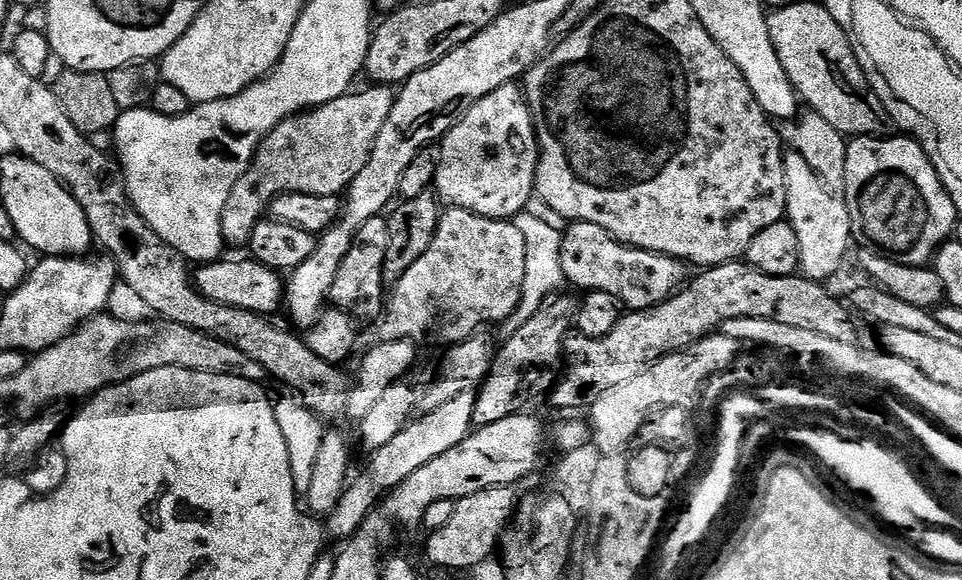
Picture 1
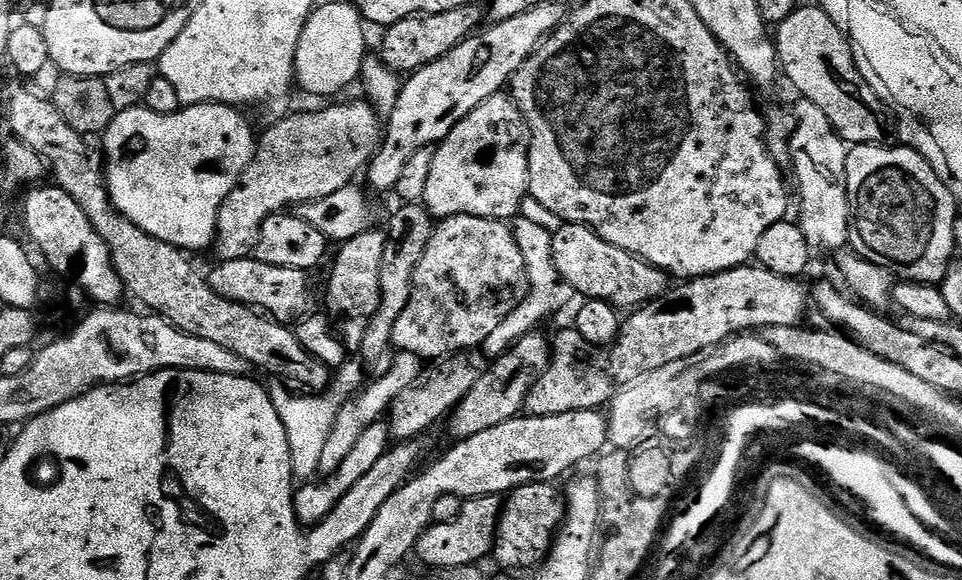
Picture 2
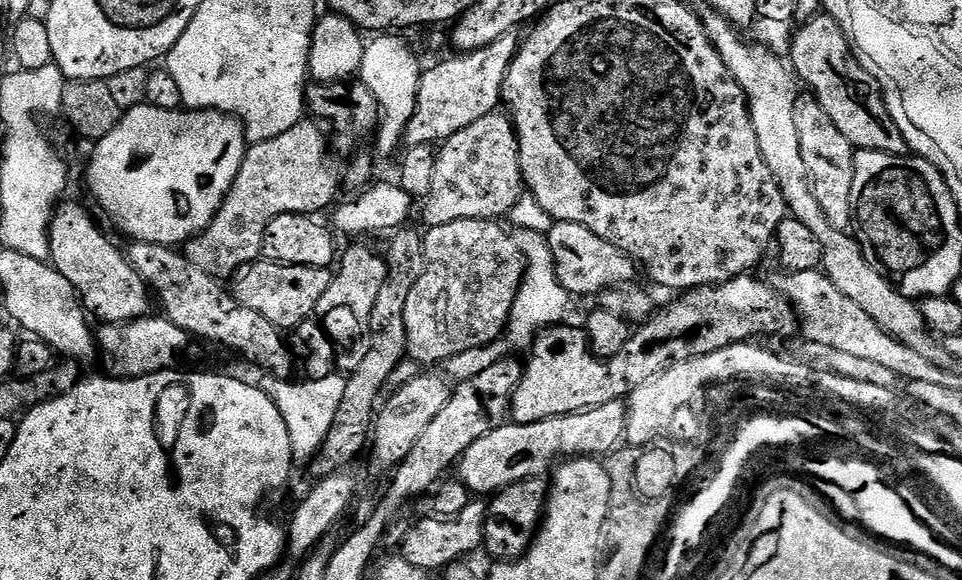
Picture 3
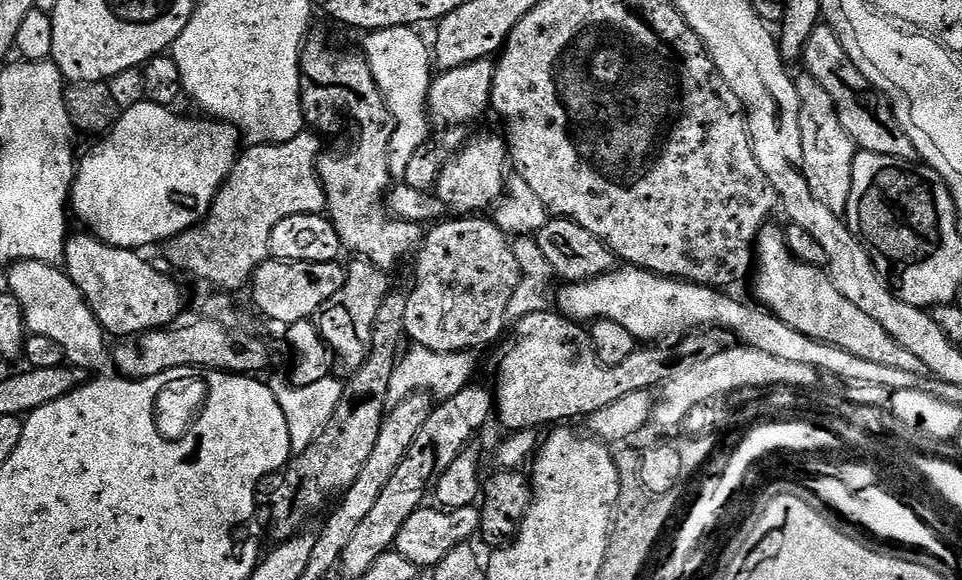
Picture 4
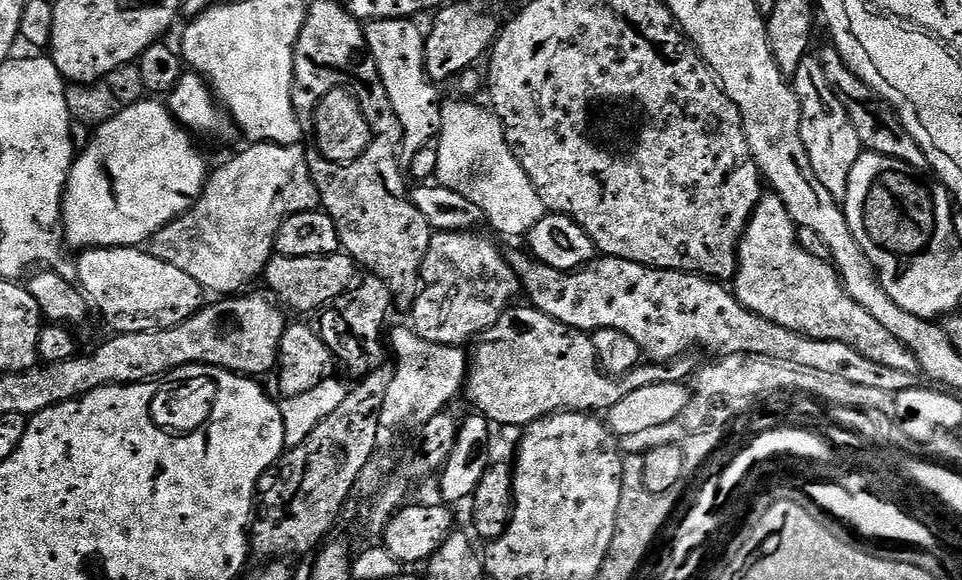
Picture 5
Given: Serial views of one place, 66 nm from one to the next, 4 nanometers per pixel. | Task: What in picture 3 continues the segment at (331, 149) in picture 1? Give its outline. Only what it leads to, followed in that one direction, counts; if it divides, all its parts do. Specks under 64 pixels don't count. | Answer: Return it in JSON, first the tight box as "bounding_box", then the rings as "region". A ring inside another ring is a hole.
{"bounding_box":[186,118,342,278],"region":[[[305,118],[290,130],[286,130],[286,134],[278,134],[278,138],[270,138],[266,142],[258,142],[249,147],[238,170],[238,178],[234,178],[230,190],[224,195],[224,200],[210,226],[206,231],[192,237],[186,245],[188,260],[194,262],[198,270],[206,270],[206,274],[217,278],[231,277],[242,266],[261,259],[266,226],[270,226],[270,222],[278,218],[278,214],[293,212],[310,216],[320,214],[323,208],[331,209],[337,203],[336,191],[340,188],[342,172],[336,169],[336,164],[328,153],[328,140],[324,137],[323,130],[315,123],[319,124],[315,119]]]}

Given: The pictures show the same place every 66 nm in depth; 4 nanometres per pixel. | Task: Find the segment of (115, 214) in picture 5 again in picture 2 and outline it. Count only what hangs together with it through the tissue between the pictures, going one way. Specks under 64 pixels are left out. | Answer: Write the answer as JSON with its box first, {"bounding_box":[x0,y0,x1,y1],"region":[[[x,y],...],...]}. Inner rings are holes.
{"bounding_box":[102,104,258,254],"region":[[[189,104],[181,107],[180,111],[174,114],[154,114],[154,110],[143,106],[131,108],[125,112],[117,112],[116,117],[110,122],[110,126],[102,133],[102,141],[104,140],[102,155],[106,161],[106,179],[112,205],[123,216],[130,218],[130,222],[134,222],[134,226],[142,226],[142,230],[146,230],[146,234],[179,248],[185,253],[193,254],[192,252],[200,252],[203,248],[211,249],[216,239],[216,223],[220,217],[222,202],[226,202],[226,198],[239,182],[240,175],[250,166],[258,147],[258,132],[252,129],[251,122],[240,112],[243,111],[239,107],[230,104]]]}

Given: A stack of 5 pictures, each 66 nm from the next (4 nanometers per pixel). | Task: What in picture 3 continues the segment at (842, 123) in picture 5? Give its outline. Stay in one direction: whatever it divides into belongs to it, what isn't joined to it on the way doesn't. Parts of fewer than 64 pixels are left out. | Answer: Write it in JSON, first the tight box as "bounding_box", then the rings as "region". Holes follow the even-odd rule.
{"bounding_box":[796,94,854,230],"region":[[[800,94],[796,98],[796,121],[798,122],[798,146],[802,150],[802,162],[806,162],[806,174],[812,183],[814,198],[822,206],[822,214],[835,228],[844,230],[853,223],[852,187],[854,186],[854,149],[844,137],[842,130],[834,126],[830,114],[811,94]]]}

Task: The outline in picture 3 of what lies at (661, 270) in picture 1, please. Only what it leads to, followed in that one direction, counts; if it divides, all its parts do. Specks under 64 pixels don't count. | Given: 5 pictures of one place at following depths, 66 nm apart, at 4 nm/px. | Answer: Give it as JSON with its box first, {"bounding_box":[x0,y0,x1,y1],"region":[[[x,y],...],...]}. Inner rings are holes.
{"bounding_box":[547,222,638,296],"region":[[[556,222],[547,232],[550,254],[562,286],[573,296],[592,296],[603,294],[617,286],[628,286],[638,273],[638,265],[628,253],[618,250],[606,238],[598,238],[594,230],[578,226],[574,222]]]}

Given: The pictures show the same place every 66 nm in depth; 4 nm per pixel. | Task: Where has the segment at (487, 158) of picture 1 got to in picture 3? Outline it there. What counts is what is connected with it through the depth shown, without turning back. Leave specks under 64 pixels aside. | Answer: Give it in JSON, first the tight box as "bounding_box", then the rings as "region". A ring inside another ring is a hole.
{"bounding_box":[424,110,524,229],"region":[[[497,110],[458,130],[458,134],[439,145],[424,220],[429,229],[460,219],[499,221],[520,201],[524,187],[516,125],[511,115]]]}

